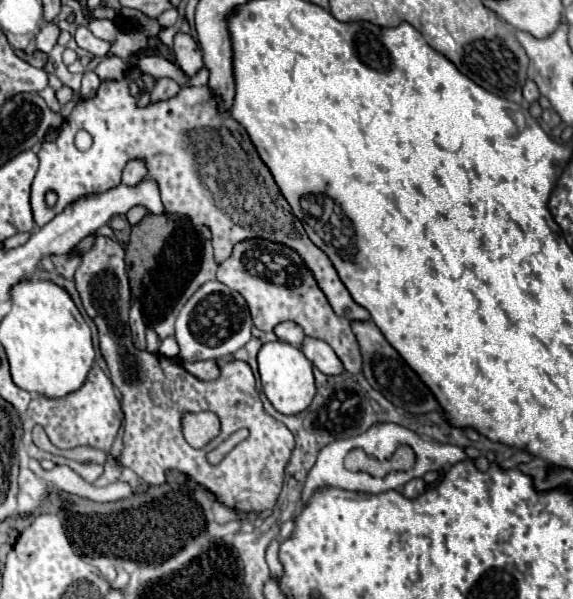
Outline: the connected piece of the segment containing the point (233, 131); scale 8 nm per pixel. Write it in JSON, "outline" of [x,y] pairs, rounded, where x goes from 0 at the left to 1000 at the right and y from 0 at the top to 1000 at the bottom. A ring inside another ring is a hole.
{"outline":[[[232,112],[208,135],[180,135],[166,162],[141,165],[127,179],[103,212],[99,232],[72,239],[65,255],[68,285],[54,309],[61,376],[82,376],[99,356],[141,329],[204,312],[211,306],[215,279],[232,265],[246,265],[260,295],[277,309],[288,349],[330,362],[337,376],[365,379],[372,389],[379,442],[403,429],[410,406],[442,396],[504,409],[504,416],[518,419],[532,436],[557,482],[567,489],[574,509],[592,529],[609,536],[644,533],[644,523],[613,499],[571,426],[536,396],[525,369],[511,359],[508,342],[490,326],[473,285],[455,269],[424,209],[417,209],[403,189],[382,182],[386,169],[372,162],[372,152],[361,142],[316,145],[316,152],[298,165],[243,179],[225,142],[250,125],[253,122],[243,112]],[[141,215],[152,215],[162,229],[162,242],[152,252],[138,252],[127,235]],[[86,316],[103,326],[92,349],[75,336]]]}

